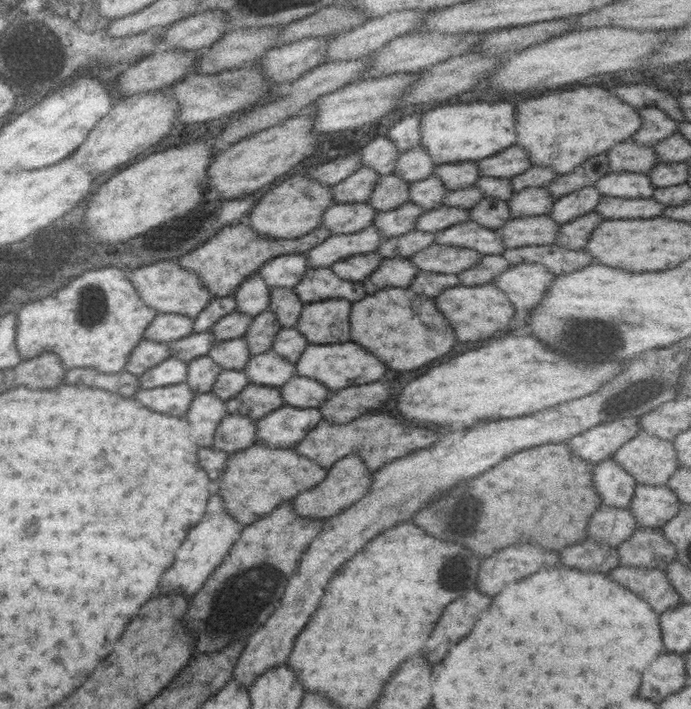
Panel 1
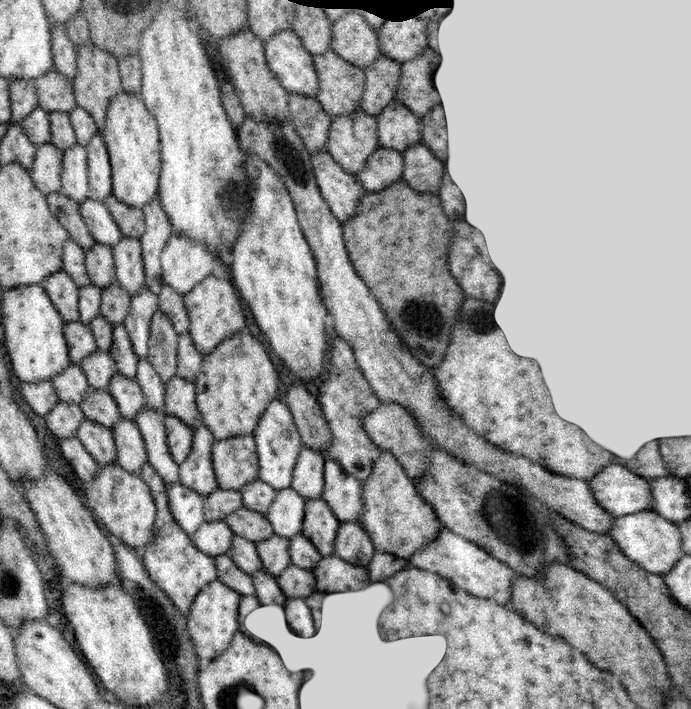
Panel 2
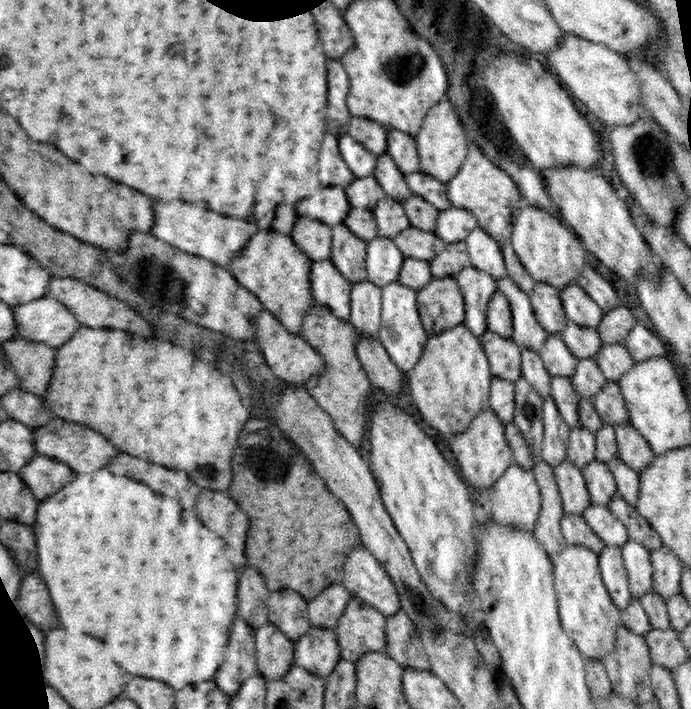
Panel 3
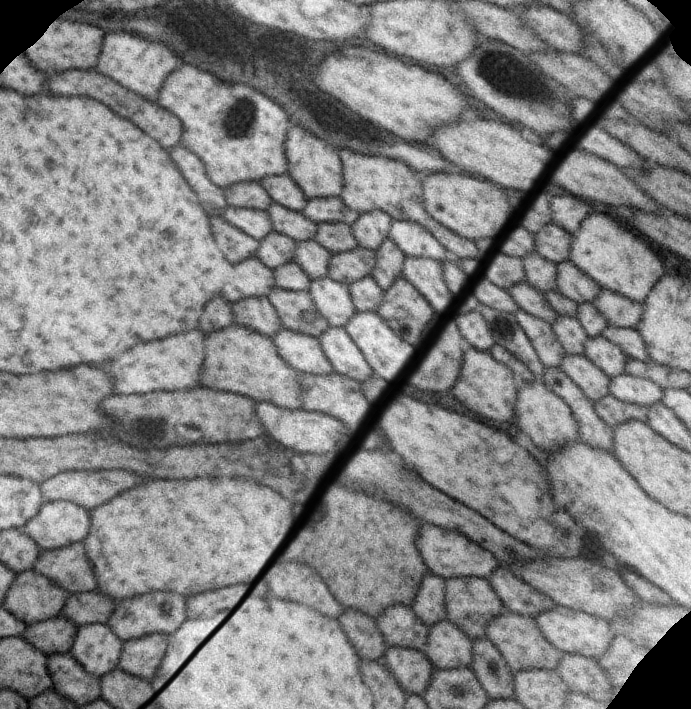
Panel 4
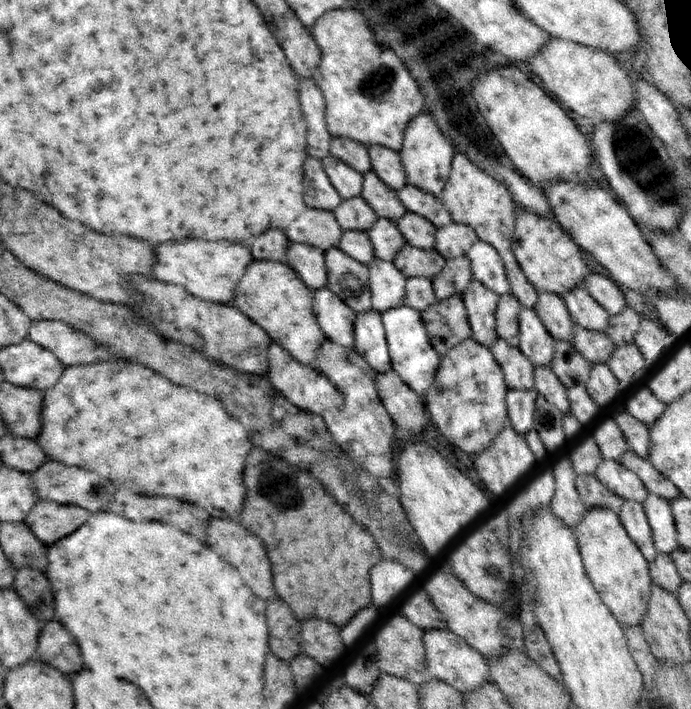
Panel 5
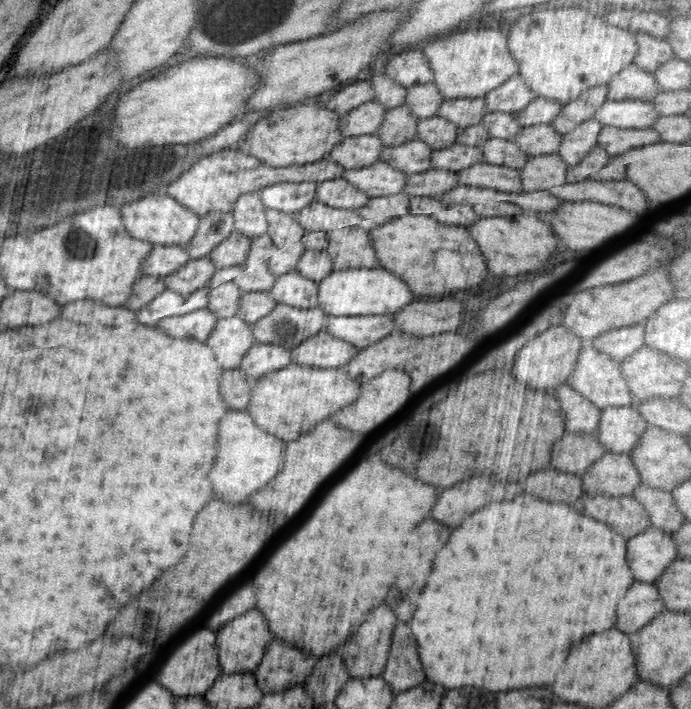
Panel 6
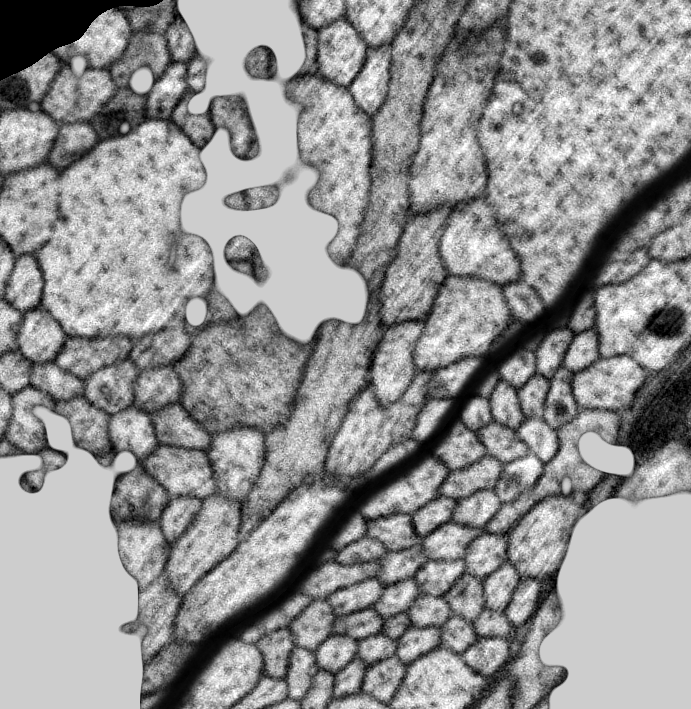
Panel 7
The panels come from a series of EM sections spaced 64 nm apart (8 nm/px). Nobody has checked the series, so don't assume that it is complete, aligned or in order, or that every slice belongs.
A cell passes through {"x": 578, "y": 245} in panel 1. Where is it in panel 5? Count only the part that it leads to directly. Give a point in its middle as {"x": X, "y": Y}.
{"x": 593, "y": 495}

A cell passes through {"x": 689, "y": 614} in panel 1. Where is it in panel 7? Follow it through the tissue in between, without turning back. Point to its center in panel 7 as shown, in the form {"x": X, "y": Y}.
{"x": 40, "y": 336}

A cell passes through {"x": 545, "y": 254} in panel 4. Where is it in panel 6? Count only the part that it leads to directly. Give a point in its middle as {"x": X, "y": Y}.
{"x": 422, "y": 101}

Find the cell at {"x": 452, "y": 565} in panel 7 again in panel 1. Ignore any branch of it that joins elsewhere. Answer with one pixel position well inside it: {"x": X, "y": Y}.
{"x": 394, "y": 223}

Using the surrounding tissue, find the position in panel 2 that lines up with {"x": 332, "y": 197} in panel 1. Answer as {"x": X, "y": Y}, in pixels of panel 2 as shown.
{"x": 113, "y": 470}

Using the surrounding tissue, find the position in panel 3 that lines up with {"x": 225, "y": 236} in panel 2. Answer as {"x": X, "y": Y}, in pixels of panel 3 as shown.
{"x": 478, "y": 523}

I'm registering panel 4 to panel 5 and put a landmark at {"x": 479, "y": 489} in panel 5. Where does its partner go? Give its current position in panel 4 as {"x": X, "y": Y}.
{"x": 473, "y": 420}

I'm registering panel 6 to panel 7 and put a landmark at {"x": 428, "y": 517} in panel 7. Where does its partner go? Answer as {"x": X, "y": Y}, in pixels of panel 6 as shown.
{"x": 394, "y": 207}

